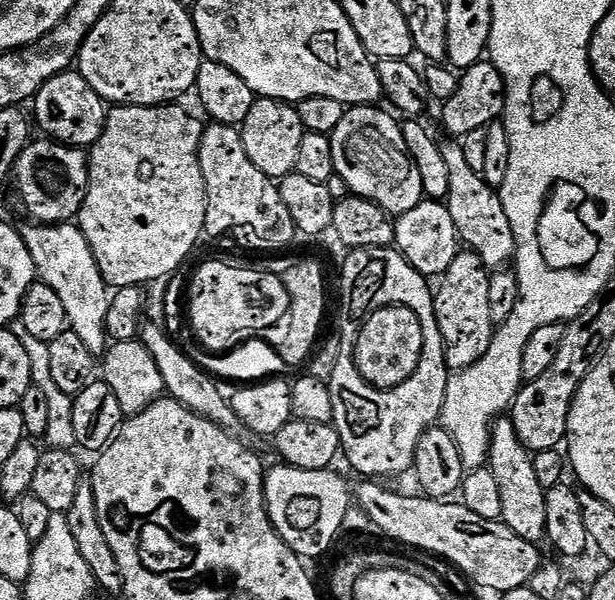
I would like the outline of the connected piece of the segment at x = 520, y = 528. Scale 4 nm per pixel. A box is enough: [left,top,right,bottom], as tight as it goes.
[487,416,547,546]

